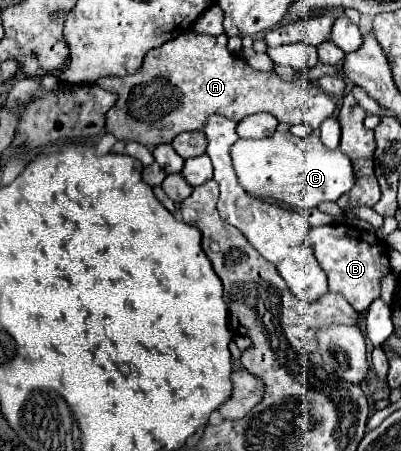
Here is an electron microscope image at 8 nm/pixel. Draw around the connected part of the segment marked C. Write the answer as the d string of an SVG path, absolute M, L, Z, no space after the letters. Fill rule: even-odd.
M255 113L237 123L237 135L241 139L231 147L231 159L239 185L249 195L259 199L271 197L305 211L323 201L337 201L353 187L355 175L351 159L343 155L341 149L327 149L319 141L319 135L301 139L289 131L277 133L277 123L279 121L269 113Z

